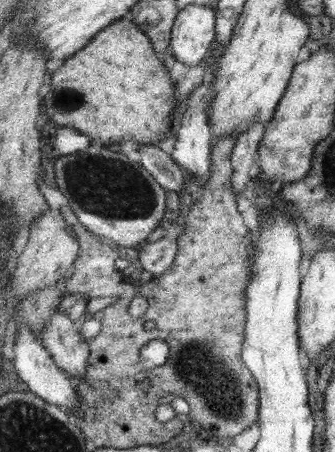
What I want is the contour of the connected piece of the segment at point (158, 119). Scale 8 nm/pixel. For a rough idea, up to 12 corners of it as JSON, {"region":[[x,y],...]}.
{"region":[[120,19],[49,75],[46,113],[117,148],[172,135],[176,80]]}

